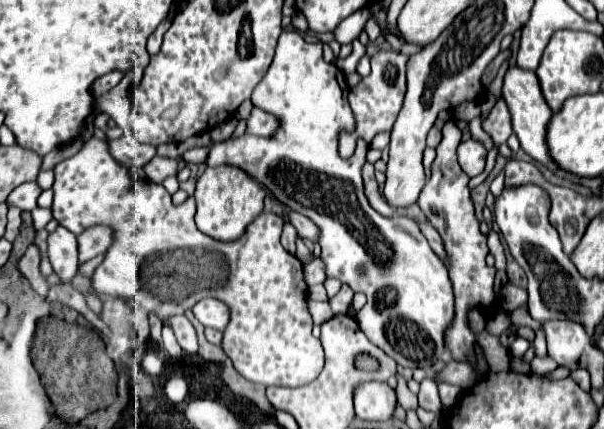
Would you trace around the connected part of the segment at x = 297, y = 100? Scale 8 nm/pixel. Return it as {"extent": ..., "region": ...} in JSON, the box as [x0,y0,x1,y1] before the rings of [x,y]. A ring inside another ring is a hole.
{"extent":[205,31,455,369],"region":[[[283,31],[277,41],[275,59],[263,81],[255,87],[251,95],[253,105],[265,109],[267,113],[273,113],[283,127],[273,139],[241,135],[215,143],[209,149],[205,163],[207,167],[233,165],[243,169],[249,177],[267,187],[289,209],[307,215],[321,229],[319,245],[327,277],[339,279],[347,283],[353,291],[363,291],[367,295],[365,311],[361,311],[365,313],[365,317],[361,317],[361,329],[367,339],[379,345],[401,367],[431,369],[433,363],[439,361],[439,357],[445,353],[445,331],[447,325],[451,325],[451,321],[455,319],[455,295],[449,279],[449,269],[435,255],[429,241],[421,235],[419,227],[415,231],[413,223],[407,217],[385,219],[371,209],[367,197],[363,195],[362,179],[362,167],[369,145],[359,139],[353,157],[343,159],[339,155],[339,135],[343,131],[355,131],[355,125],[341,125],[347,119],[355,121],[355,115],[347,105],[347,93],[349,87],[345,83],[345,75],[333,63],[327,63],[323,59],[323,44],[320,41],[311,45],[299,33]],[[383,243],[387,249],[391,249],[389,259],[383,253]]]}

